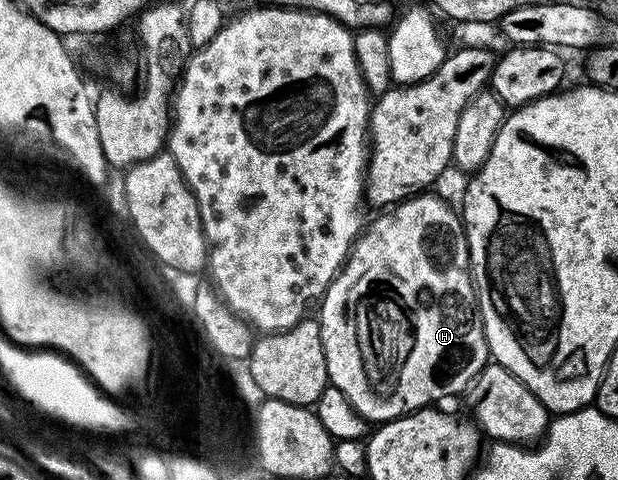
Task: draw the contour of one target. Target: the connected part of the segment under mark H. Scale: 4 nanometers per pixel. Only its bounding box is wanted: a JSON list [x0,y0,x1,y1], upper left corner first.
[318,191,490,423]

